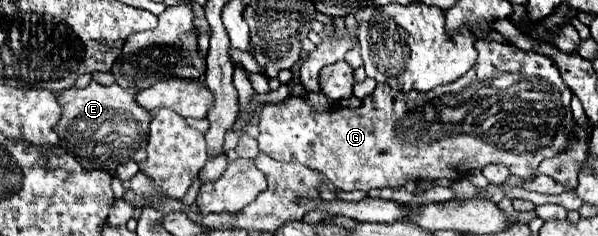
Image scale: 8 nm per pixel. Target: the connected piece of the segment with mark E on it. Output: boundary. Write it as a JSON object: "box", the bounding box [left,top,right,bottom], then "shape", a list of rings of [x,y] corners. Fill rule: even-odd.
{"box":[56,82,152,170],"shape":[[[90,82],[82,90],[70,88],[66,92],[60,92],[58,100],[62,106],[62,118],[56,124],[60,146],[88,170],[116,170],[116,166],[122,162],[142,162],[146,158],[146,140],[150,132],[148,126],[152,122],[152,114],[140,108],[140,104],[136,104],[136,92],[136,88],[120,88],[118,84],[100,86],[96,82]]]}

